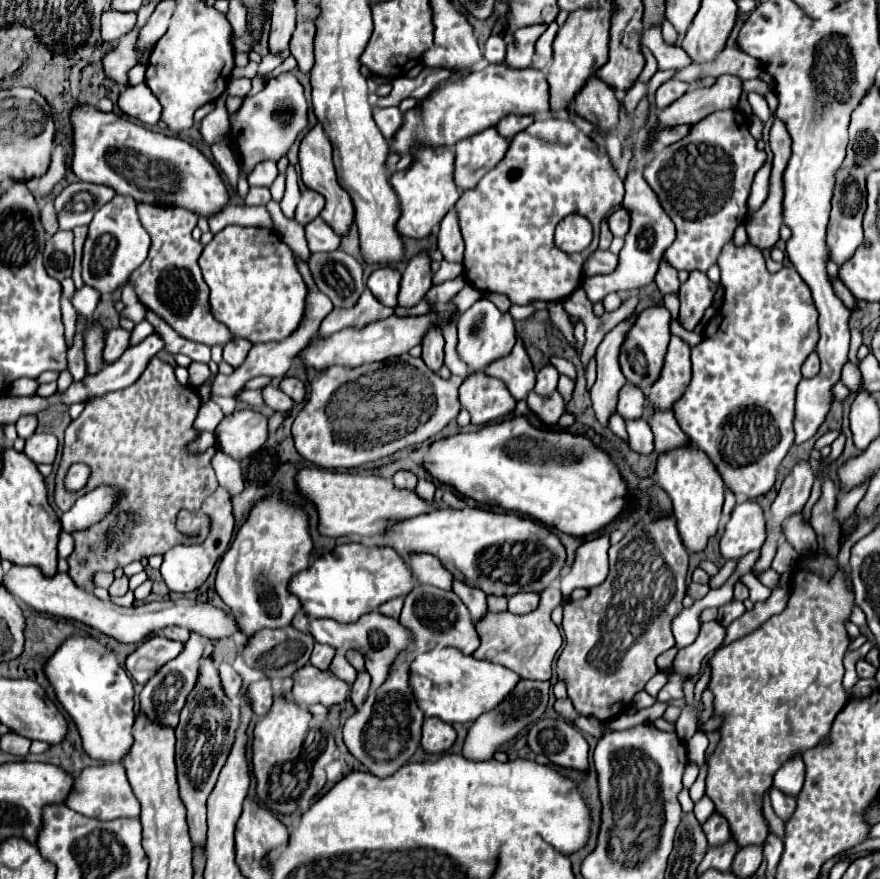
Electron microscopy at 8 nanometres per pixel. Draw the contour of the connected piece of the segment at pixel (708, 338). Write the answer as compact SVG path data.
M728 241L722 247L722 253L718 257L718 267L722 273L722 287L724 287L724 303L722 307L716 311L716 315L710 319L710 323L704 329L704 339L692 347L690 351L690 359L692 359L692 377L690 383L686 385L686 391L682 393L680 399L674 401L674 413L676 413L676 421L680 423L680 429L690 437L690 441L694 445L698 445L702 451L706 451L706 455L712 459L712 463L716 463L726 489L730 489L734 495L744 497L744 499L754 499L758 495L764 495L766 491L772 489L774 481L776 481L776 469L782 463L782 459L786 457L788 449L794 443L794 403L796 403L796 385L802 379L800 367L804 363L804 359L808 357L808 353L816 347L818 343L818 315L816 315L816 307L810 295L810 287L804 283L804 279L798 275L798 271L794 267L782 267L778 273L770 273L764 265L764 255L758 247L754 247L752 243L746 243L742 247L734 245L734 241Z

